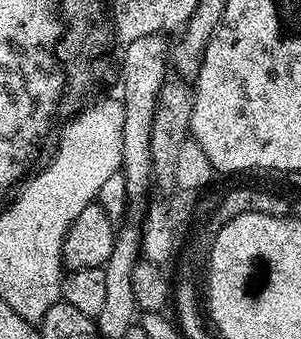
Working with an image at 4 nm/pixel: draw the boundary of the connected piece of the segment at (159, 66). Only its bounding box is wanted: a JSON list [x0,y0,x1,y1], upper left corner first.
[120,34,170,200]

